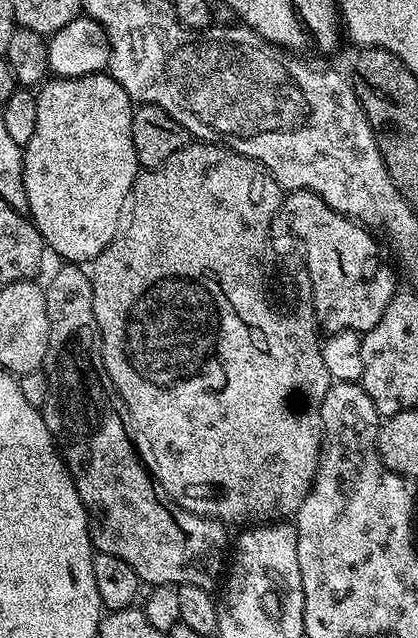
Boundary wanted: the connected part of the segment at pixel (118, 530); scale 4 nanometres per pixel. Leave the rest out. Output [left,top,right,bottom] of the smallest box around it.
[43,262,231,590]

